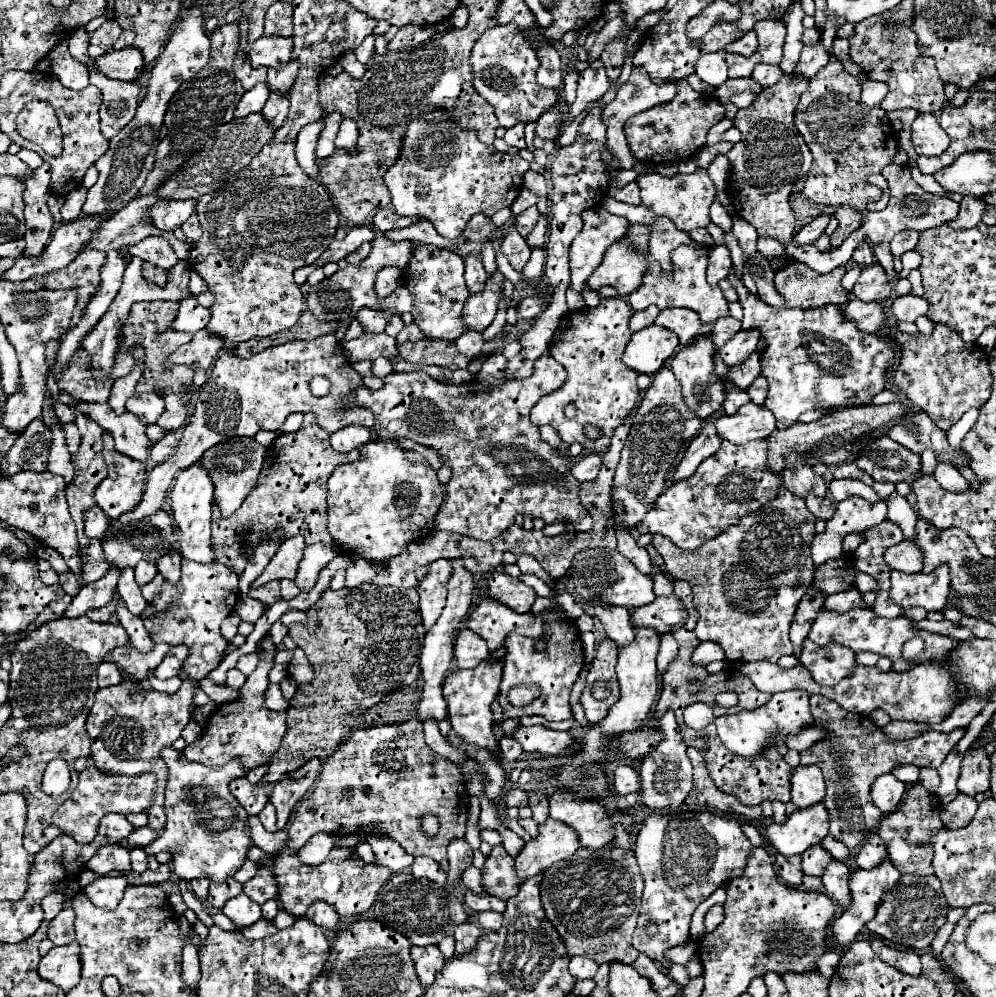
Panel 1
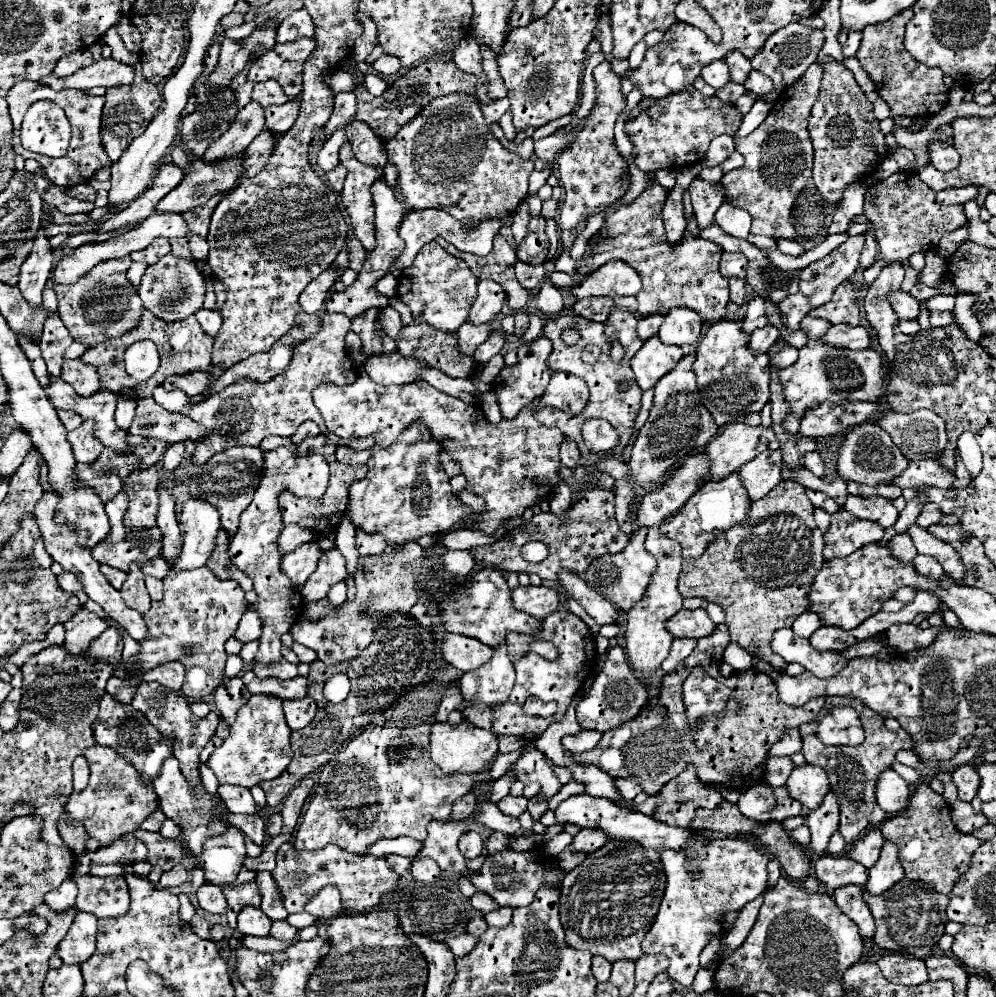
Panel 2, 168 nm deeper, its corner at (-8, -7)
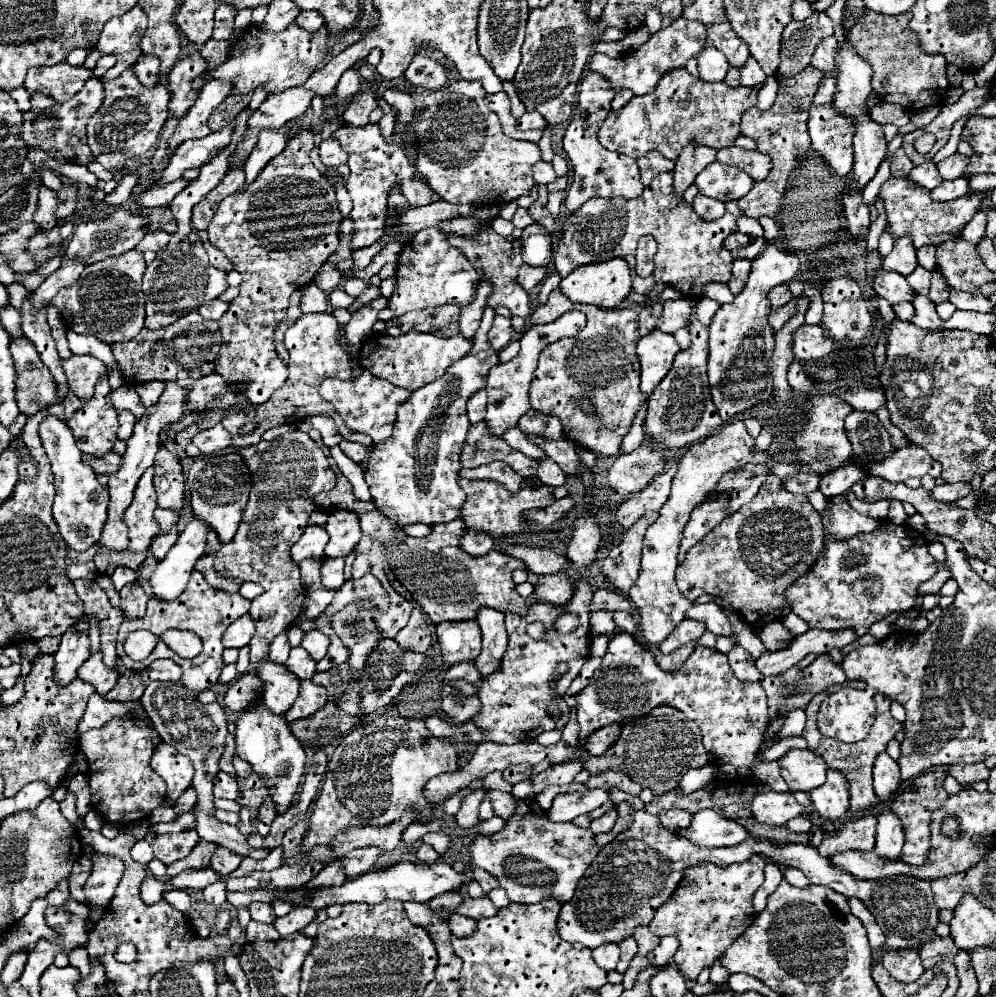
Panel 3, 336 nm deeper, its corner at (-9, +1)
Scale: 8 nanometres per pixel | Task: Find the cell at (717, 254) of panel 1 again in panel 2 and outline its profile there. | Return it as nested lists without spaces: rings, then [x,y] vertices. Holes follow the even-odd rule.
[[[722,252],[720,260],[720,274],[724,278],[746,278],[746,256],[744,254],[730,254]]]

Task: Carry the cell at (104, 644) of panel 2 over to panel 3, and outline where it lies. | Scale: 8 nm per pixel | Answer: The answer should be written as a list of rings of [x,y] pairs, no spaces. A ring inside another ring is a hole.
[[[93,654],[79,670],[77,670],[77,676],[89,684],[95,686],[95,692],[105,696],[115,684],[117,684],[117,678],[119,674],[105,668],[103,662],[101,662],[101,654]]]

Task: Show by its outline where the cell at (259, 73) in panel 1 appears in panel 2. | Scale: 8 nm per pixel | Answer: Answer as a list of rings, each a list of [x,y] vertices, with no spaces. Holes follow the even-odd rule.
[[[256,84],[252,90],[252,100],[260,102],[264,108],[270,104],[282,104],[288,100],[288,96],[280,90],[278,84]]]

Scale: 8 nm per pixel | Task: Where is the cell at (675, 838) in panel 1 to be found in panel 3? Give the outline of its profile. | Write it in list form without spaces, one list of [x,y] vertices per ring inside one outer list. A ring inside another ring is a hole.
[[[755,854],[747,862],[731,864],[725,870],[713,864],[693,866],[685,870],[685,880],[677,888],[675,896],[657,910],[649,928],[661,938],[667,934],[679,938],[681,946],[673,956],[673,962],[687,980],[697,980],[699,972],[713,966],[731,942],[737,940],[749,924],[753,924],[757,916],[753,908],[753,894],[763,884],[765,864],[765,858]]]

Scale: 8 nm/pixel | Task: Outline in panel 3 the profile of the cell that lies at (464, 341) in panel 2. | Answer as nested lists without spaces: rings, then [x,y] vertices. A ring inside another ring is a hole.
[[[409,330],[401,336],[389,336],[389,334],[371,334],[363,340],[361,354],[359,354],[359,366],[369,370],[373,376],[383,378],[395,386],[401,386],[405,390],[417,390],[445,374],[445,370],[451,366],[451,362],[463,358],[471,350],[471,340],[463,338],[461,334],[451,338],[439,338],[425,332]]]

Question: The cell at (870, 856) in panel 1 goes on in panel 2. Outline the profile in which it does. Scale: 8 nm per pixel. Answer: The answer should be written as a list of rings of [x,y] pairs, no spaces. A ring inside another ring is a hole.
[[[870,830],[864,838],[860,838],[852,846],[852,850],[846,856],[860,862],[864,868],[870,868],[870,866],[874,866],[878,862],[882,846],[884,846],[884,838],[882,838],[880,830]]]

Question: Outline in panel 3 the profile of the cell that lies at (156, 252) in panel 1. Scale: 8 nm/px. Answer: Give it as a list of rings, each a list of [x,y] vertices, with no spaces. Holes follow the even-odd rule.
[[[155,230],[155,232],[147,232],[145,238],[137,244],[137,250],[139,252],[145,252],[145,250],[153,250],[153,252],[159,252],[161,248],[165,248],[169,242],[169,234],[163,232],[163,230]]]

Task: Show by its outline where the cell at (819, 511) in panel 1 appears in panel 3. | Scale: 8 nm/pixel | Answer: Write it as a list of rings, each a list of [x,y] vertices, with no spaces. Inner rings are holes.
[[[799,472],[795,476],[789,476],[789,478],[783,478],[781,480],[785,490],[793,492],[793,494],[811,494],[817,490],[819,486],[819,476],[817,474],[811,474],[811,472]]]

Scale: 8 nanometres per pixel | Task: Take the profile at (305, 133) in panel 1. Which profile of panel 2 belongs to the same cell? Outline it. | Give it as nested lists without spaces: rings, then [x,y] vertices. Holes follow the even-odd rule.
[[[342,92],[342,94],[336,94],[336,100],[334,100],[334,112],[328,120],[328,124],[322,128],[322,142],[328,140],[328,136],[340,128],[340,126],[346,126],[350,120],[352,120],[352,114],[354,110],[357,110],[357,99],[354,96],[354,92]]]

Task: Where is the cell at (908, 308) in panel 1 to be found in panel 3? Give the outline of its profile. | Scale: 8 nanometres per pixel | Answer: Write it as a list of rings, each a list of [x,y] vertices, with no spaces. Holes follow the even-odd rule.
[[[881,264],[875,268],[873,290],[875,290],[877,296],[889,300],[891,304],[901,302],[901,300],[909,300],[911,302],[915,298],[915,292],[907,284],[905,276],[901,276],[899,272],[887,272],[887,270],[883,270]]]

